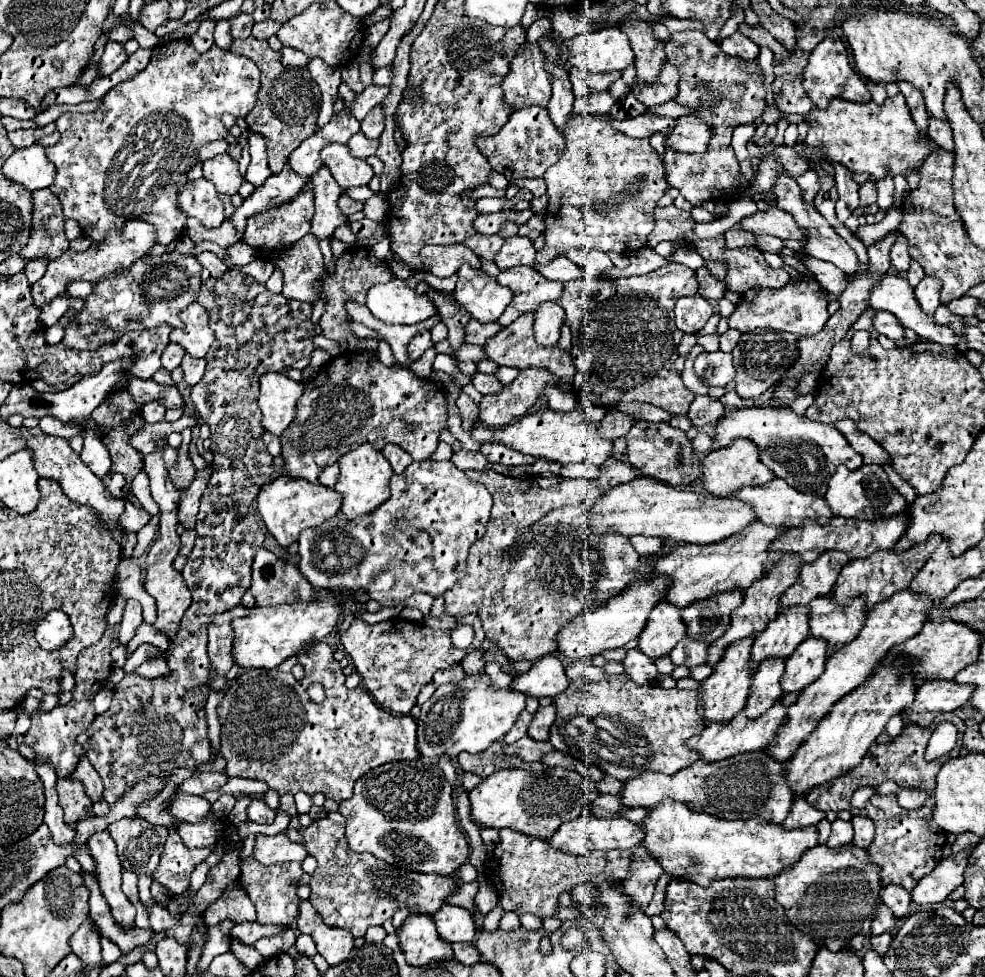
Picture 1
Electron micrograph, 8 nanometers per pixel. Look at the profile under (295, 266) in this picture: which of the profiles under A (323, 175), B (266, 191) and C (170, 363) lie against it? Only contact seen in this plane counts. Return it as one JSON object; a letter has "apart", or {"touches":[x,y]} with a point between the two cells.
{"A":{"touches":[315,236]},"B":"apart","C":"apart"}

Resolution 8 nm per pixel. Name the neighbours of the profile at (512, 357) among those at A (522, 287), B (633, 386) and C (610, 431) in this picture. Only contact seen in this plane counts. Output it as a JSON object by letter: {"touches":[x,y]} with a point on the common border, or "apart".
{"A":{"touches":[518,316]},"B":{"touches":[575,368]},"C":"apart"}

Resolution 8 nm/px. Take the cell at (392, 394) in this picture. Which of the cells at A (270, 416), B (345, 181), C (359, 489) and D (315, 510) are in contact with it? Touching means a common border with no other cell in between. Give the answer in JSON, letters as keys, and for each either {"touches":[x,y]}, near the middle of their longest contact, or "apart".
{"A":{"touches":[295,408]},"B":"apart","C":{"touches":[357,447]},"D":{"touches":[297,477]}}

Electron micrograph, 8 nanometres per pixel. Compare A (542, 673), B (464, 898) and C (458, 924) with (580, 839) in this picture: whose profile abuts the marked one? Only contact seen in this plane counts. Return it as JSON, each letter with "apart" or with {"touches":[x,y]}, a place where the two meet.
{"A":"apart","B":"apart","C":"apart"}

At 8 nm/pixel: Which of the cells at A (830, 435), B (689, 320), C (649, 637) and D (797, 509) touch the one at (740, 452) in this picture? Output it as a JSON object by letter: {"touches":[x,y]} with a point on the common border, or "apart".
{"A":{"touches":[758,451]},"B":"apart","C":"apart","D":{"touches":[752,485]}}

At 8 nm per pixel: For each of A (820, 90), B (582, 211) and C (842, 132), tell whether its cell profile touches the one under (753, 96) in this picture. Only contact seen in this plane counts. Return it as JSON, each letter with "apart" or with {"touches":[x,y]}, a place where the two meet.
{"A":"apart","B":{"touches":[665,171]},"C":"apart"}

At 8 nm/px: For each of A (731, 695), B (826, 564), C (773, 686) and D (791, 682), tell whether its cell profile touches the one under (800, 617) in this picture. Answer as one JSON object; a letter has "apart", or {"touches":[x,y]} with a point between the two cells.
{"A":{"touches":[750,655]},"B":{"touches":[794,605]},"C":{"touches":[767,657]},"D":{"touches":[796,646]}}

